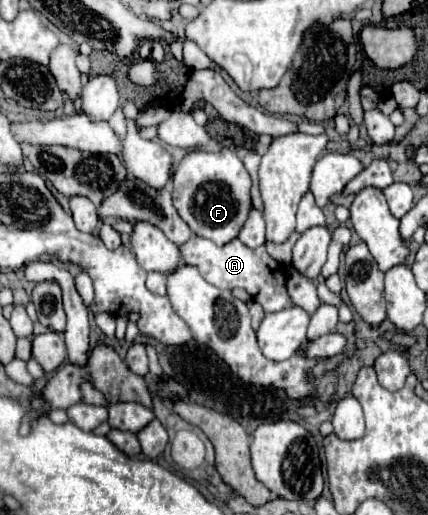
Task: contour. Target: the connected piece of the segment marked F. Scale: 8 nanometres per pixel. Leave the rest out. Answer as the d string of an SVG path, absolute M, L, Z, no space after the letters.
M222 147L218 151L194 149L184 155L172 177L172 199L176 211L192 229L194 235L212 239L216 245L226 245L242 231L252 209L250 175L234 149Z

